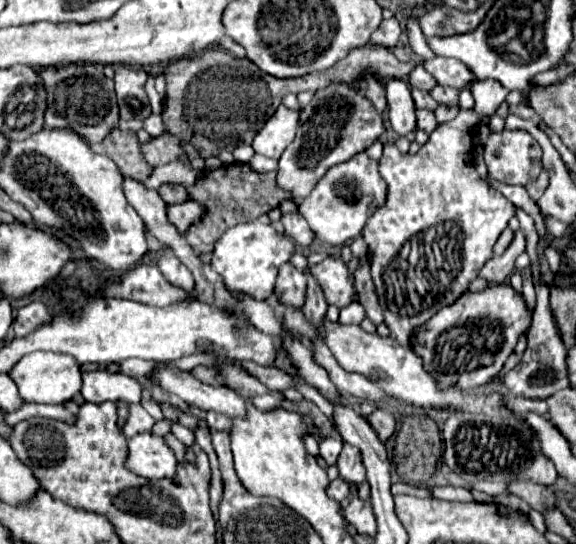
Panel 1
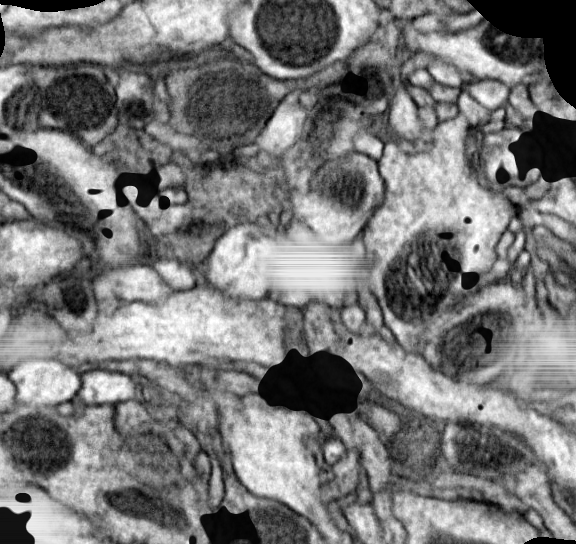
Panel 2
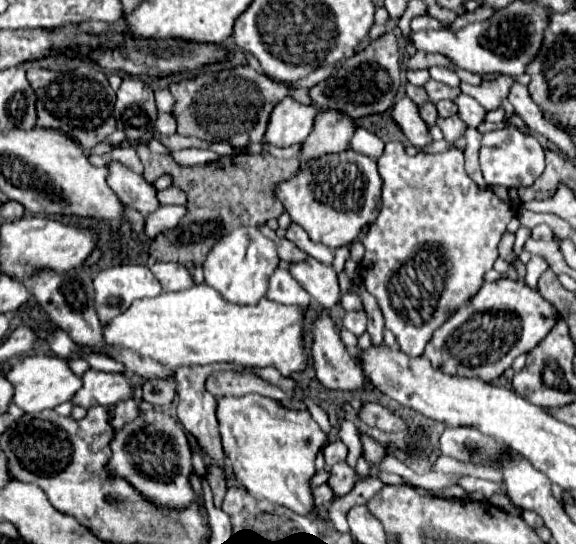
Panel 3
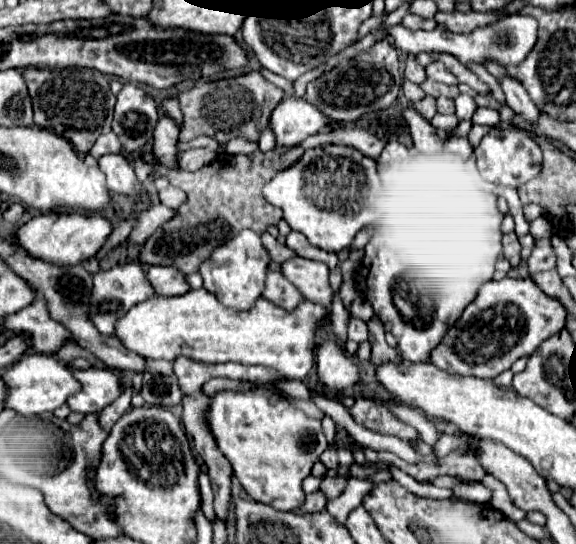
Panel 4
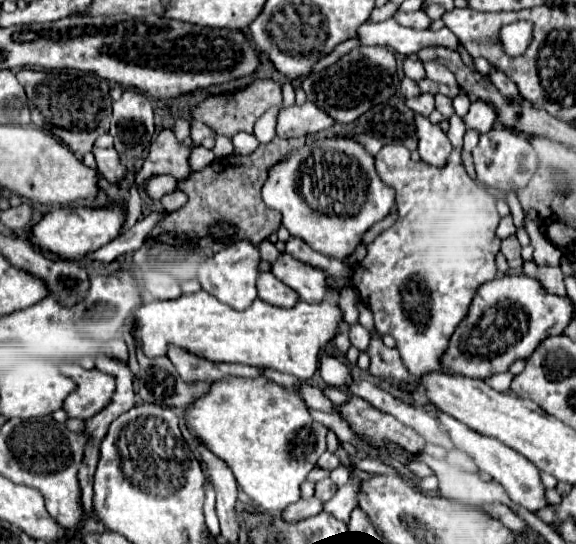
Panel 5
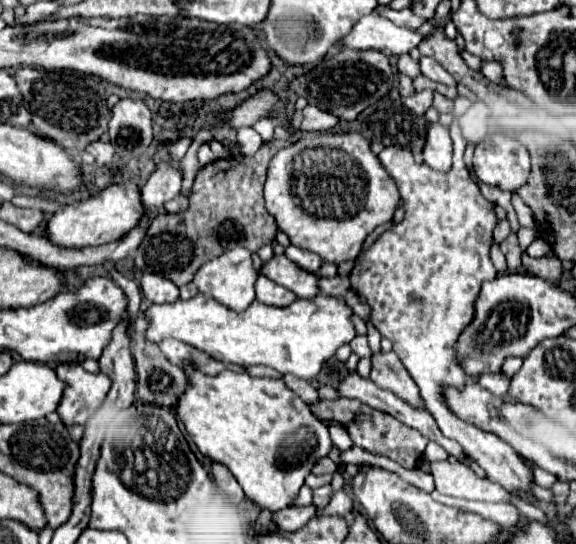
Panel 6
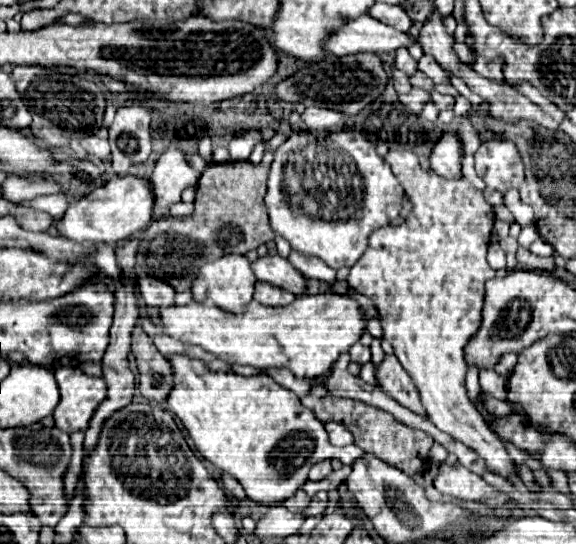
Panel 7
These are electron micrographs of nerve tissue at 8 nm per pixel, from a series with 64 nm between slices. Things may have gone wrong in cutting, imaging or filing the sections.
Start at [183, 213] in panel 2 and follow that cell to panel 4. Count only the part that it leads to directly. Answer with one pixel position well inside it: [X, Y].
[148, 223]

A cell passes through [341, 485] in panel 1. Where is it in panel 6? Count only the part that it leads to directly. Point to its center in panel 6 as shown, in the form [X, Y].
[288, 519]

